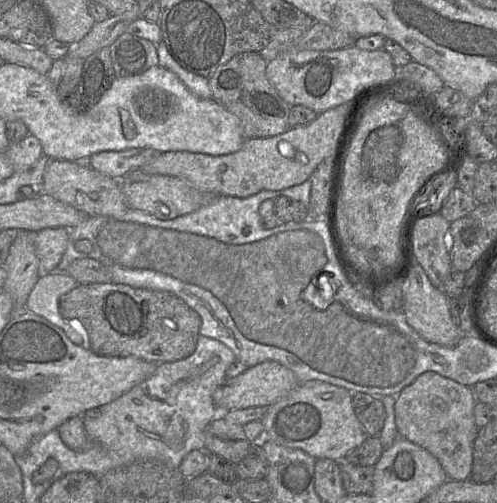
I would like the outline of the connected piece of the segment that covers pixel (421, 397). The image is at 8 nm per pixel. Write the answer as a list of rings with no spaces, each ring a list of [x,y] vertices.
[[[432,371],[425,372],[396,396],[395,421],[399,438],[430,452],[441,464],[448,480],[468,480],[472,469],[473,443],[478,432],[473,413],[476,402],[471,387]]]

